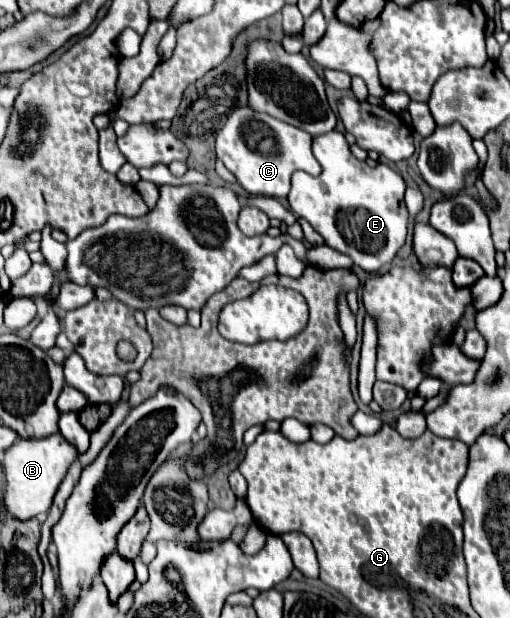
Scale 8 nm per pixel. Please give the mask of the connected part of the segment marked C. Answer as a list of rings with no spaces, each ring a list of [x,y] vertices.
[[[240,107],[228,115],[226,125],[216,133],[216,155],[236,175],[238,183],[250,195],[266,195],[286,199],[290,177],[294,171],[320,175],[320,163],[312,155],[312,137],[302,129],[278,121],[266,113],[254,113],[250,107]]]

